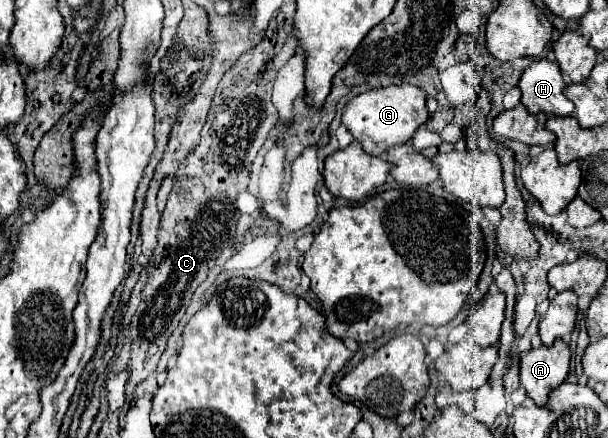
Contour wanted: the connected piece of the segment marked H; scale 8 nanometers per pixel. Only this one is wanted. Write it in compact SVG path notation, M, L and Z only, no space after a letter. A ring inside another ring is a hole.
M534 61L522 73L522 103L532 115L574 115L574 105L564 95L564 87L566 81L556 61Z

